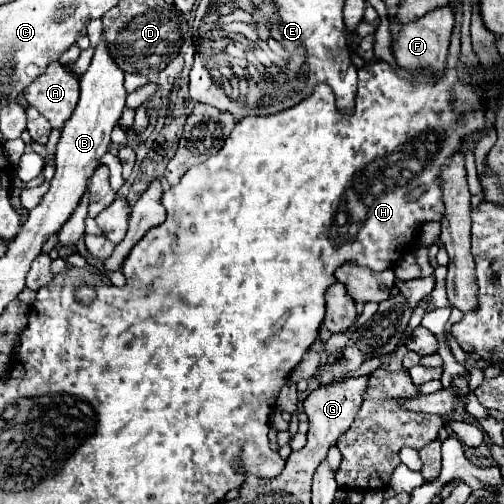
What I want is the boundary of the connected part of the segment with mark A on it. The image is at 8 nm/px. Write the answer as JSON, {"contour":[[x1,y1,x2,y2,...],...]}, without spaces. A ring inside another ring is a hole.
{"contour":[[52,62,26,90,24,98,34,106,52,128,62,128,78,104,78,76,60,62]]}

